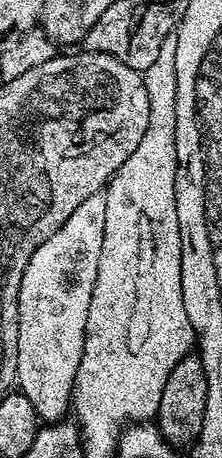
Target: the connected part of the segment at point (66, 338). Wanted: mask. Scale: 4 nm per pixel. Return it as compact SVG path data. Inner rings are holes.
M99 190L87 200L82 200L66 223L40 245L30 258L19 288L19 338L18 368L16 381L19 391L34 405L41 421L51 424L61 421L71 407L72 390L76 383L78 364L81 363L85 346L86 319L89 315L90 299L97 280L98 259L105 236L107 191Z

